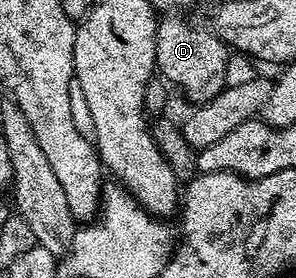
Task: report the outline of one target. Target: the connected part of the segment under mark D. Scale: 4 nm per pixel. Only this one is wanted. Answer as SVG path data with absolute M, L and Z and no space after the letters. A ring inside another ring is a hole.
M166 17L156 33L156 71L167 84L182 87L191 104L206 103L227 86L226 62L231 52L209 26L197 27L186 17ZM166 19L166 20L165 20Z

